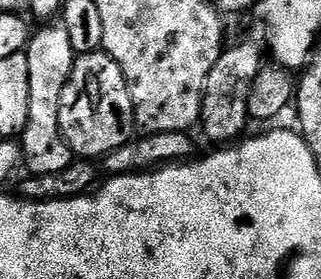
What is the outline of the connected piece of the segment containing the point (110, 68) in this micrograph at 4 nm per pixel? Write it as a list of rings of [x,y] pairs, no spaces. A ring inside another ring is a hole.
[[[106,52],[81,53],[76,58],[70,71],[70,79],[62,91],[62,103],[58,107],[58,123],[66,143],[73,154],[80,159],[102,159],[108,153],[113,153],[127,141],[133,140],[134,107],[130,103],[130,91],[126,87],[126,79],[122,75],[122,67],[114,63],[114,59]]]

